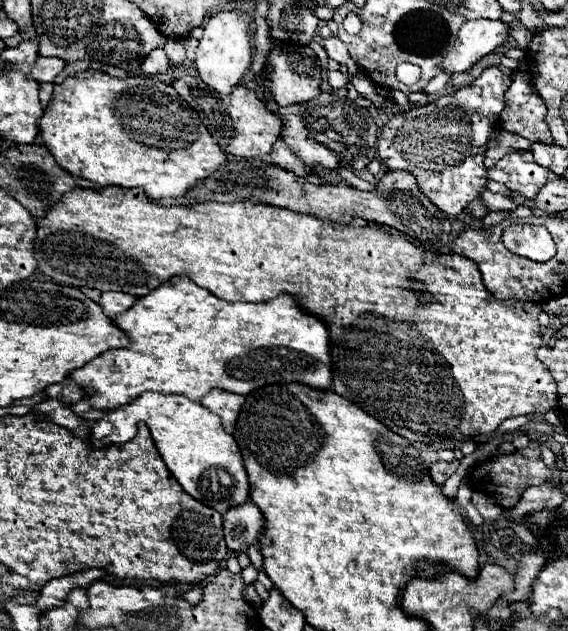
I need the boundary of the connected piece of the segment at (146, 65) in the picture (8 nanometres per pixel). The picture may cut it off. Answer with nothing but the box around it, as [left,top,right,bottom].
[140,48,170,76]

